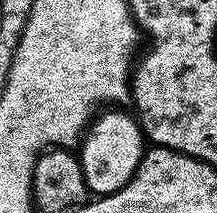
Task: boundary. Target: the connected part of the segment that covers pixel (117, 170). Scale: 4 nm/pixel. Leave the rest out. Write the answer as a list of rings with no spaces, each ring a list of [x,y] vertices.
[[[118,111],[99,112],[87,128],[80,145],[80,160],[86,188],[94,195],[120,191],[134,178],[134,173],[142,161],[144,134],[141,125],[129,112],[114,112]]]

